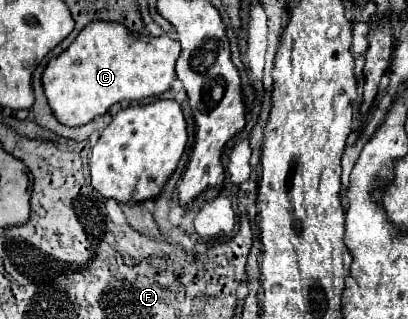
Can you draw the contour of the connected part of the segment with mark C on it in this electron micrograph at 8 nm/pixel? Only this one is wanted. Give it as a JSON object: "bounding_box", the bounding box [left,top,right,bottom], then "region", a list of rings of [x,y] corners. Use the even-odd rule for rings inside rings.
{"bounding_box":[42,22,180,128],"region":[[[90,22],[74,38],[68,50],[64,50],[60,56],[52,58],[46,64],[42,72],[42,86],[44,86],[48,106],[52,108],[52,114],[60,124],[76,128],[92,122],[96,116],[106,114],[108,108],[116,102],[160,96],[172,86],[176,78],[174,64],[178,60],[178,54],[180,54],[180,42],[168,36],[152,38],[148,34],[132,34],[126,26],[120,26],[118,22]]]}

